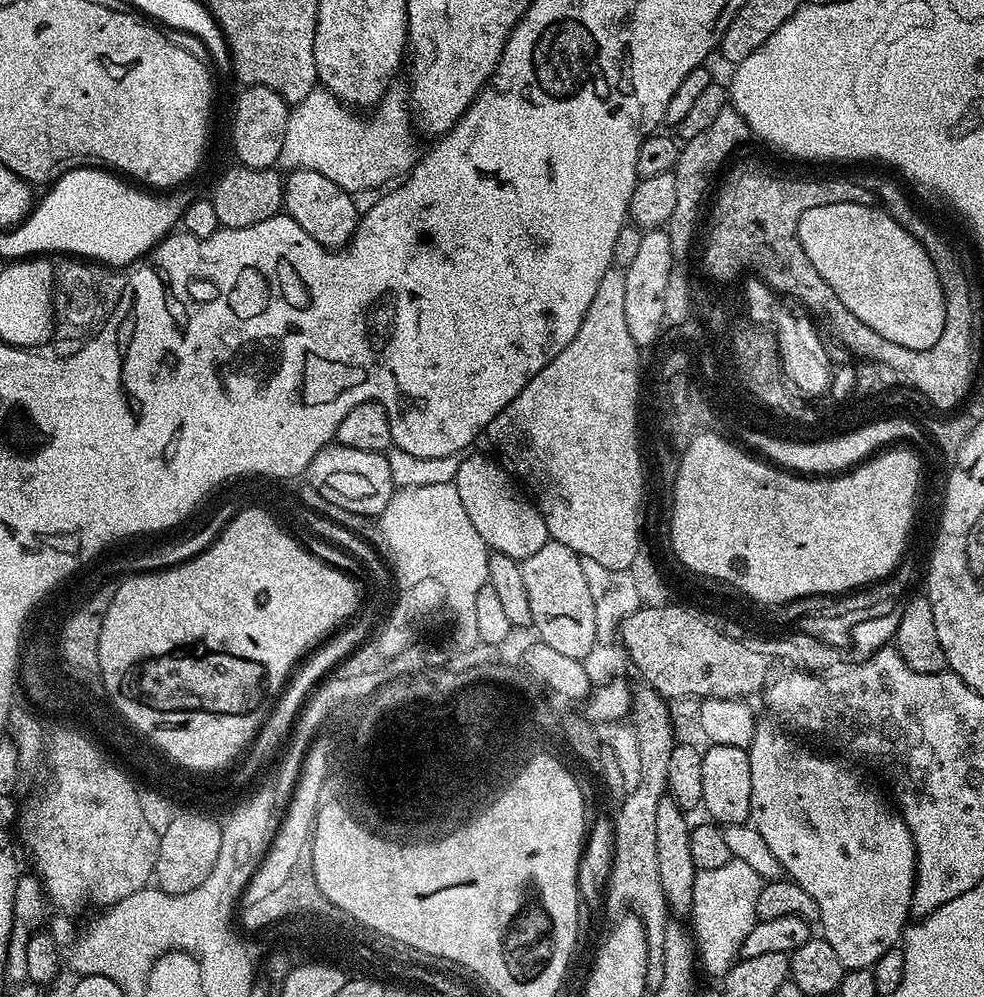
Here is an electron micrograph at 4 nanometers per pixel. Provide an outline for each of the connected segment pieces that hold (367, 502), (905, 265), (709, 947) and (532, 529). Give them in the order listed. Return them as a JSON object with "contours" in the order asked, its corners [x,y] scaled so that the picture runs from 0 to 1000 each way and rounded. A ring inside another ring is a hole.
{"contours":[[[[342,443],[328,449],[314,463],[311,481],[323,495],[331,499],[331,504],[362,517],[386,516],[400,492],[394,459],[390,453],[360,450]]],[[[859,199],[845,208],[819,211],[819,215],[811,219],[813,246],[827,271],[848,291],[856,307],[860,307],[868,319],[884,327],[884,331],[896,335],[896,339],[913,343],[913,347],[921,347],[927,353],[941,352],[957,338],[958,325],[961,324],[957,287],[954,286],[949,263],[940,256],[934,241],[897,208],[894,209],[869,205],[865,199]]],[[[745,862],[730,873],[708,875],[704,887],[702,938],[711,968],[724,979],[734,981],[751,960],[752,951],[768,928],[768,910],[774,881],[758,865]],[[707,938],[707,939],[706,939]]],[[[494,457],[471,458],[461,484],[478,524],[482,525],[482,530],[497,551],[527,564],[549,552],[559,540],[549,512],[530,491],[530,494],[526,491],[521,476],[500,460]]]]}

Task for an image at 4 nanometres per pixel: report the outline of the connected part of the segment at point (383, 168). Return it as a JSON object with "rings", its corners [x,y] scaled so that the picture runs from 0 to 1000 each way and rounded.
{"rings":[[[328,86],[318,88],[311,98],[307,98],[293,113],[291,126],[291,142],[287,142],[287,154],[284,163],[293,164],[294,170],[314,169],[323,171],[323,175],[331,175],[335,183],[339,183],[355,195],[370,193],[373,189],[386,189],[393,181],[398,181],[402,176],[418,173],[420,164],[425,159],[425,151],[419,145],[419,128],[415,125],[415,112],[407,100],[391,99],[381,109],[382,116],[369,120],[361,116],[359,109],[350,101],[345,100],[337,92]]]}

